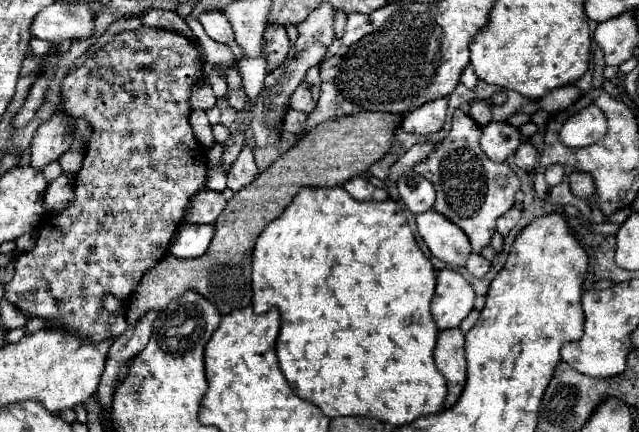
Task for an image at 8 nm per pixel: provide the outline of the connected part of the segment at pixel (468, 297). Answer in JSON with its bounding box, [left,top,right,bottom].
[432,270,474,330]

